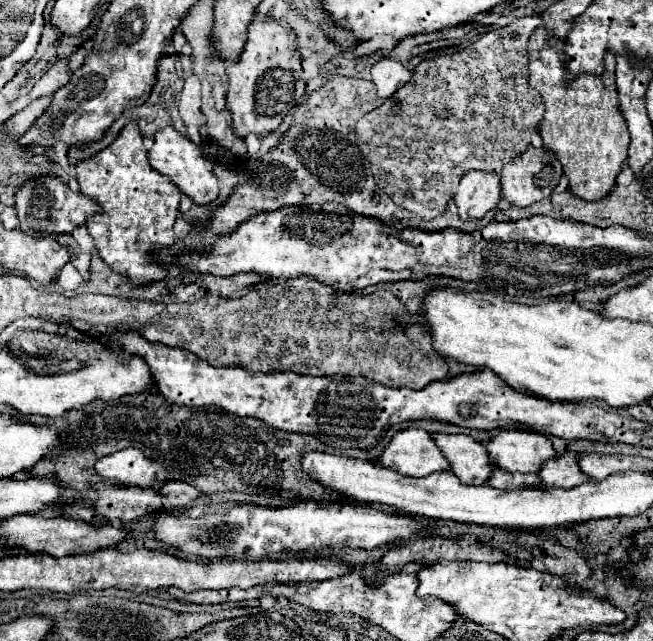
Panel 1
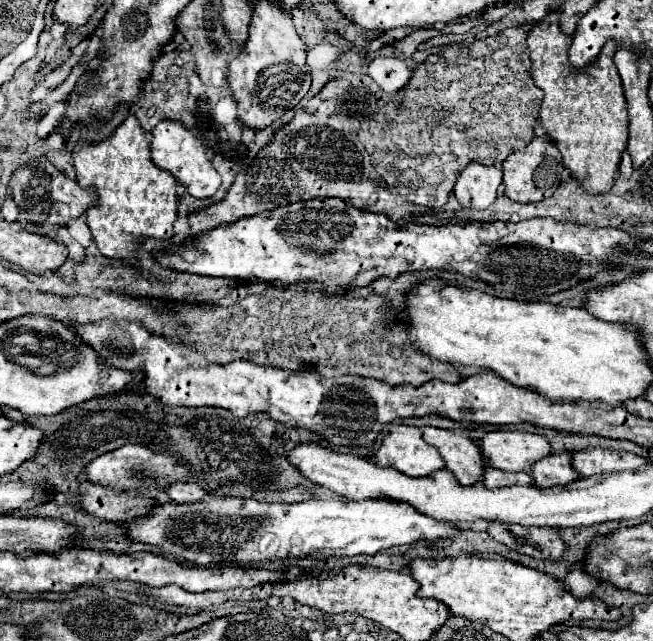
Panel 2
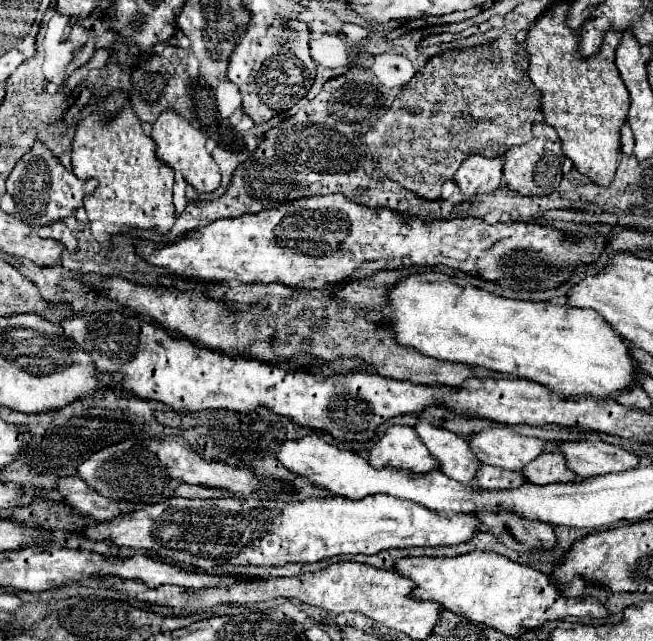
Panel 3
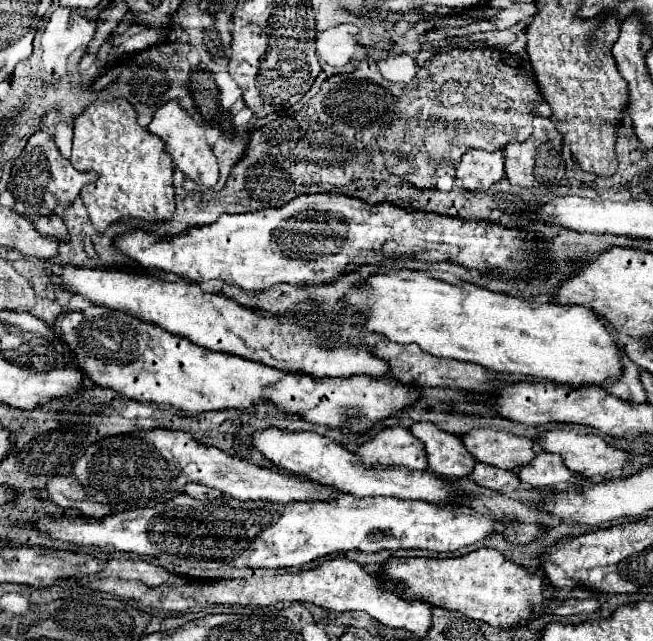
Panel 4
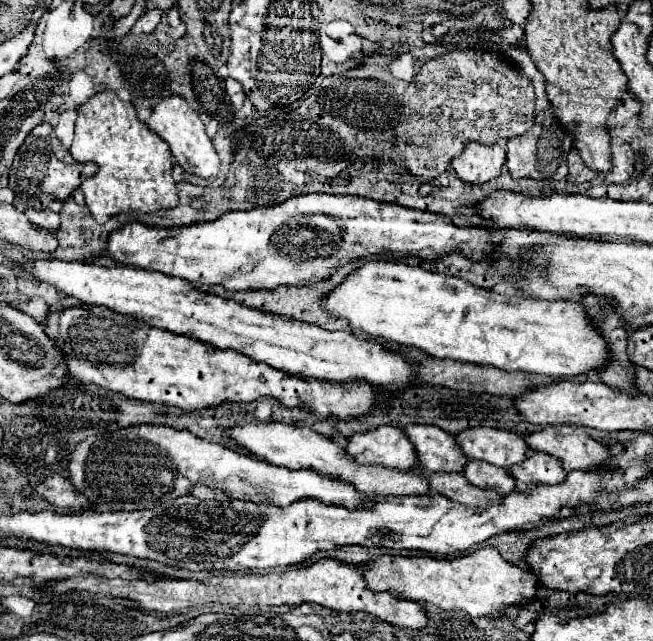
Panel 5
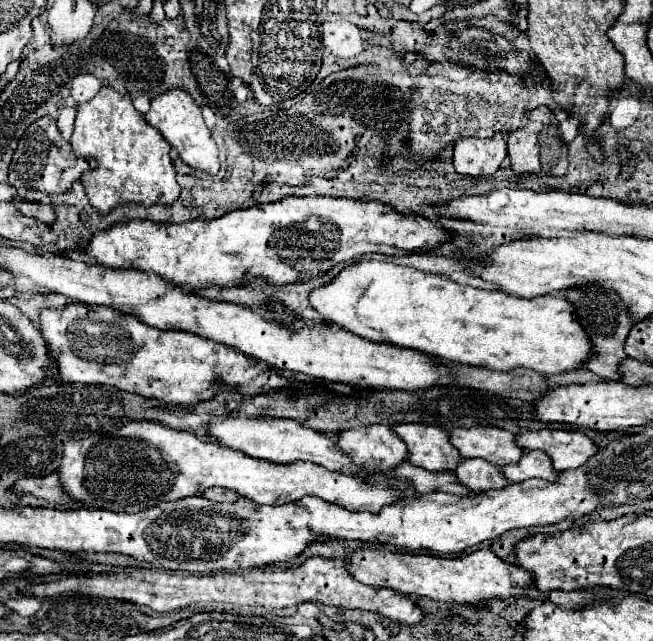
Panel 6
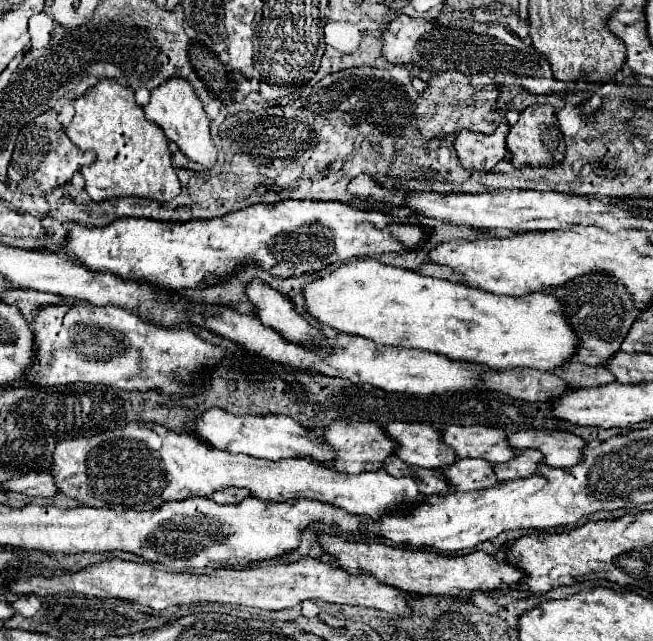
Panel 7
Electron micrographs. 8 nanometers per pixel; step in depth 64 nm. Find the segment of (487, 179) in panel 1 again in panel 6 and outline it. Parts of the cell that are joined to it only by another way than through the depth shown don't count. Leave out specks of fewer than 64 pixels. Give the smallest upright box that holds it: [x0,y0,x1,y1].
[454,134,506,178]

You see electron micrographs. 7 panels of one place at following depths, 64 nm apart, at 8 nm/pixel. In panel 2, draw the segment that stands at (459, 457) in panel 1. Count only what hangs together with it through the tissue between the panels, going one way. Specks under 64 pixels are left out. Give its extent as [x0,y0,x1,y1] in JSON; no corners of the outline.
[422,428,486,486]

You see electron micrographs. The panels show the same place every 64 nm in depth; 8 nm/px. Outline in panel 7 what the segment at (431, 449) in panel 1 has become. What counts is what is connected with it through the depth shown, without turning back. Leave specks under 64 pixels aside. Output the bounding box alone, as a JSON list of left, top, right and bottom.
[324,422,398,474]

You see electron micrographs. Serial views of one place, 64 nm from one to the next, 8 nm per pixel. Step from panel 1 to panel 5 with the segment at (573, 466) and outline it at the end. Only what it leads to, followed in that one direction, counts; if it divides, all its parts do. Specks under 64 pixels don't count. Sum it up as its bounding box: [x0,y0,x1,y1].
[510,452,566,484]

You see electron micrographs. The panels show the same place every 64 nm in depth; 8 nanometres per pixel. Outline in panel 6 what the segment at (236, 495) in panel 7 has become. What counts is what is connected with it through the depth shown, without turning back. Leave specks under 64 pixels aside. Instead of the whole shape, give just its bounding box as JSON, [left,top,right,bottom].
[202,488,238,504]

